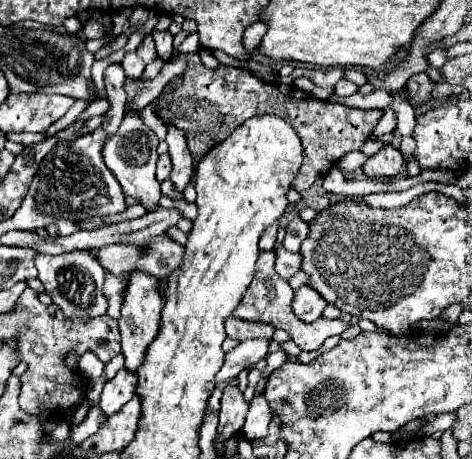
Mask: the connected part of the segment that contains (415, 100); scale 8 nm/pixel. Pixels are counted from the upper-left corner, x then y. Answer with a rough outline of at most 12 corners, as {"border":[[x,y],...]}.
{"border":[[426,73],[406,83],[412,107],[428,101],[434,81]]}

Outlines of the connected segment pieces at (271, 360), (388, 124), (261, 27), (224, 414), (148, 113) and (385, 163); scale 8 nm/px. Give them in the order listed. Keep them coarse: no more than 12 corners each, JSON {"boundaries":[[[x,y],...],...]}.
{"boundaries":[[[282,349],[266,357],[254,395],[264,391],[266,377],[282,365],[288,355]],[[384,109],[374,135],[392,133],[396,129],[396,115],[392,109]],[[262,21],[244,31],[244,47],[256,51],[268,27]],[[238,387],[220,399],[218,441],[230,439],[246,419],[248,403]],[[147,105],[141,119],[164,141],[167,127],[154,113],[154,105]],[[386,145],[362,165],[366,177],[394,177],[404,167],[402,153]]]}

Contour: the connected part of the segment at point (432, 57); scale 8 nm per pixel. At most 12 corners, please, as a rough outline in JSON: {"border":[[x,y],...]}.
{"border":[[436,47],[428,53],[428,63],[440,69],[448,57],[446,49]]}

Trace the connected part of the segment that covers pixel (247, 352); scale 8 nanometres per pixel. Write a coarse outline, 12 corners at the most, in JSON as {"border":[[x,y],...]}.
{"border":[[240,341],[226,353],[216,381],[234,379],[248,365],[262,361],[270,341]]}

